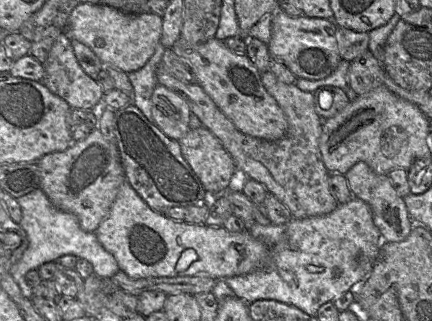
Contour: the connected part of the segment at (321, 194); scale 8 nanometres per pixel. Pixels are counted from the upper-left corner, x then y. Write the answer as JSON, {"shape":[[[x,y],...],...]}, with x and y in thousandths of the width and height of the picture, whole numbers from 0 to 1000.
{"shape":[[[375,190],[361,212],[361,243],[366,265],[382,268],[433,318],[470,393],[509,436],[546,520],[574,555],[609,573],[620,601],[662,639],[678,679],[755,670],[785,639],[762,589],[766,539],[748,505],[741,467],[748,371],[729,343],[725,290],[648,252],[625,218],[604,227],[613,277],[650,333],[667,383],[664,411],[650,433],[620,439],[551,405],[461,262],[419,255],[384,218]]]}

